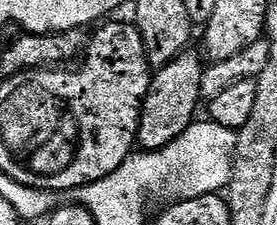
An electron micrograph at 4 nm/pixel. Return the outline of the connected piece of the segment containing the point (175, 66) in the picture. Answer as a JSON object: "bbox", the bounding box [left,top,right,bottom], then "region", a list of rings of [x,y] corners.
{"bbox":[137,53,205,150],"region":[[[181,53],[151,75],[151,83],[139,113],[137,142],[143,150],[163,150],[196,121],[195,109],[201,104],[201,82],[205,66],[198,53],[189,53]]]}

